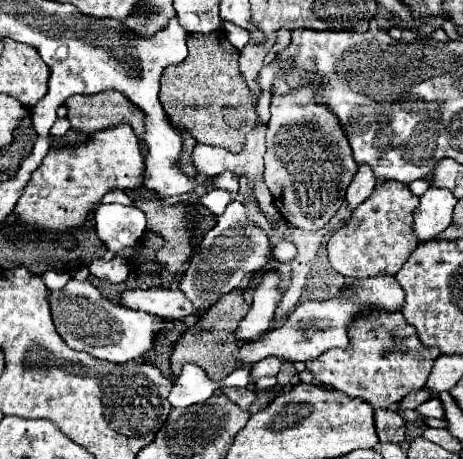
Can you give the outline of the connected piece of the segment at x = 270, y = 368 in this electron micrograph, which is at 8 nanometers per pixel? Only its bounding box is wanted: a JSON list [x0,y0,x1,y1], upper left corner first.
[250,357,282,383]

